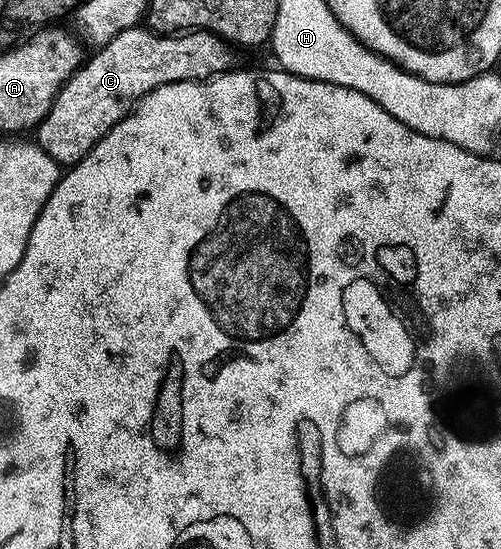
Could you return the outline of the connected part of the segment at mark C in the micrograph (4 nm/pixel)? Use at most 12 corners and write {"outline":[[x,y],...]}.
{"outline":[[139,25],[52,101],[38,146],[79,163],[148,93],[235,66],[211,31]]}

